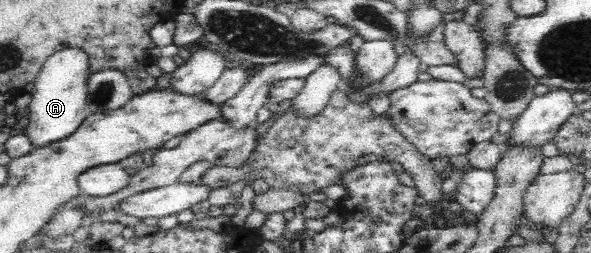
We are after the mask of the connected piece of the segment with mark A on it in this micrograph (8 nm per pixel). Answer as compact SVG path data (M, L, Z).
M81 48L62 49L46 57L41 64L28 89L31 102L28 104L29 123L25 127L25 132L31 136L35 147L73 133L83 118L90 114L87 97L93 70L89 57L87 51Z

